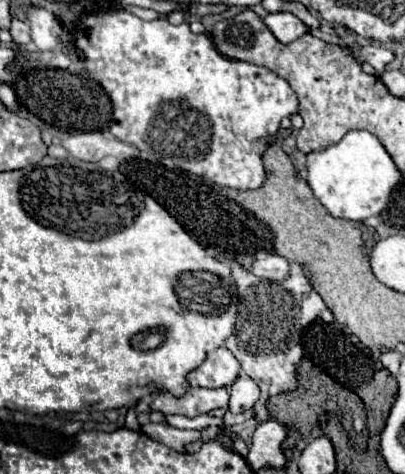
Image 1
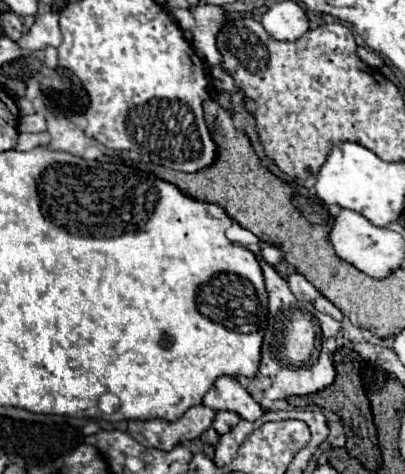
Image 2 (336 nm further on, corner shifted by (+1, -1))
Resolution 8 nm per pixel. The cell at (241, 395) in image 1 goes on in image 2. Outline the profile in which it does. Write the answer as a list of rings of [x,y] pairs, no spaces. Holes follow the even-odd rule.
[[[222,410],[222,412],[216,414],[212,426],[214,426],[214,430],[216,430],[218,434],[224,434],[224,432],[228,432],[232,426],[236,426],[238,420],[240,420],[240,416],[238,416],[236,412],[226,412],[226,410]]]

